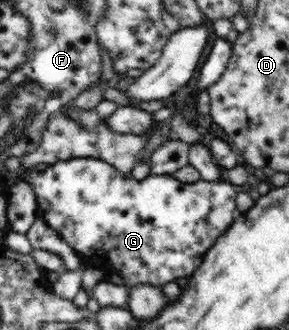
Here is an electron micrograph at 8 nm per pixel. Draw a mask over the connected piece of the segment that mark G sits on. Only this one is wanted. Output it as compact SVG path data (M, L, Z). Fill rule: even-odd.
M72 158L50 165L44 172L31 170L24 177L37 195L39 216L53 228L61 239L76 253L96 268L109 268L118 273L128 287L134 285L162 286L176 279L190 277L204 255L224 236L234 220L239 188L227 181L210 183L181 183L174 175L148 175L146 179L134 179L123 175L117 167L92 158Z

